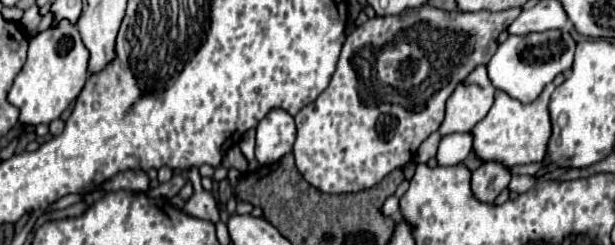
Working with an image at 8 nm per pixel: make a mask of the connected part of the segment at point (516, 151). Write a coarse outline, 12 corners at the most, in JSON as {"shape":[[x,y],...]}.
{"shape":[[558,74],[530,104],[498,90],[470,130],[482,162],[542,162]]}

